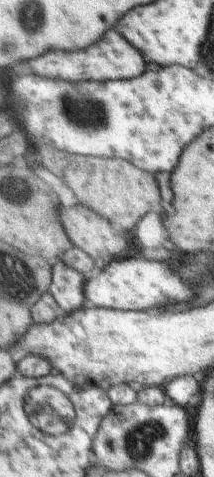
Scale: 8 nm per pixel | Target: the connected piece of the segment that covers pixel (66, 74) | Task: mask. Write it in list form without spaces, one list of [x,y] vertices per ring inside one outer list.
[[[114,29],[106,30],[106,34],[94,42],[92,46],[85,49],[78,49],[74,52],[68,50],[50,50],[38,58],[31,59],[24,64],[25,68],[34,68],[32,73],[44,78],[53,78],[54,80],[67,80],[72,82],[84,81],[109,81],[130,79],[141,74],[146,70],[146,59],[142,58],[142,53],[137,47],[132,46],[129,40],[118,34]]]

